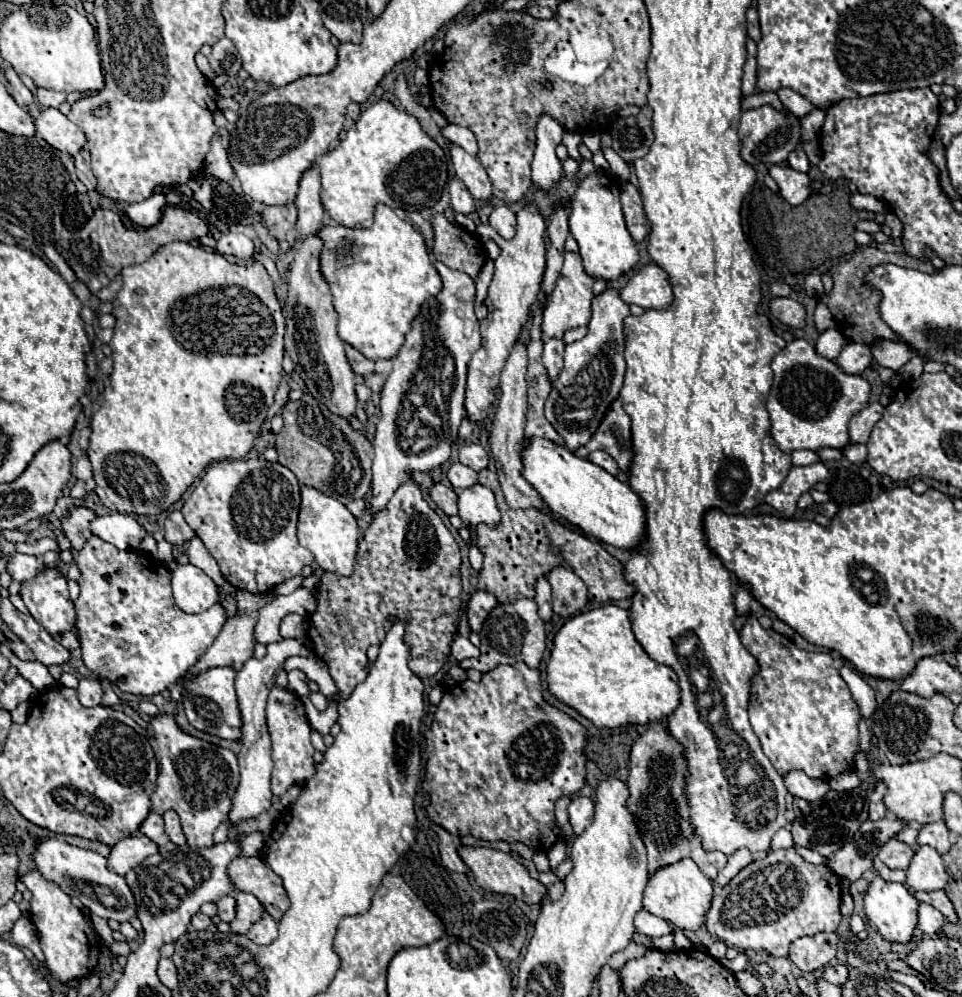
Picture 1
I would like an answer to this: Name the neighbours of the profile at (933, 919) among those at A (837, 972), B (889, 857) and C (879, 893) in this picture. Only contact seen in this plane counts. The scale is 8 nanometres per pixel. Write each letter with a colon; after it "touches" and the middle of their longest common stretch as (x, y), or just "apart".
A: apart
B: apart
C: touches (917, 914)

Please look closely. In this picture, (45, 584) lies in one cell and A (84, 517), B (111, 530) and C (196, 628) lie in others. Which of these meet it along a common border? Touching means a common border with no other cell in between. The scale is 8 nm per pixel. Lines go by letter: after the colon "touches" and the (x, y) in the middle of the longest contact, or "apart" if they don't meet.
A: apart
B: apart
C: touches (74, 614)

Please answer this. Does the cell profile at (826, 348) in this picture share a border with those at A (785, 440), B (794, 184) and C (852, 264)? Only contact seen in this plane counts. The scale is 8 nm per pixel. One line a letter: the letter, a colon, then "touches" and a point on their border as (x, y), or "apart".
A: touches (822, 356)
B: apart
C: touches (841, 333)

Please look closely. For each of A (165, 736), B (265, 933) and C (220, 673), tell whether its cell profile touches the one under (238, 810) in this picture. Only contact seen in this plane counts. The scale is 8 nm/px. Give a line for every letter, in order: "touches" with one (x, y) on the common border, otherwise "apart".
A: touches (236, 787)
B: apart
C: touches (238, 707)

